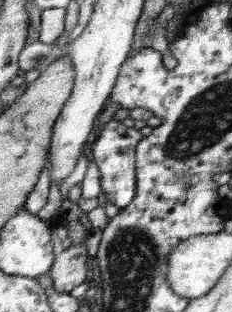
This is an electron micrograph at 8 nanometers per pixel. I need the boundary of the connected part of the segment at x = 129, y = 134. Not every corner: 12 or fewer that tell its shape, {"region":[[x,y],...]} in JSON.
{"region":[[113,118],[91,147],[107,201],[136,199],[137,148],[145,137]]}

